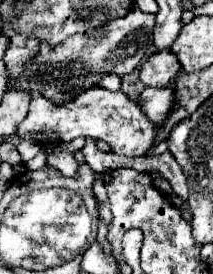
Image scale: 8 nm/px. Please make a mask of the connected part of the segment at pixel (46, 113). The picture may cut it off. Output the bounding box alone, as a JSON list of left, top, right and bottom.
[17,87,157,157]

